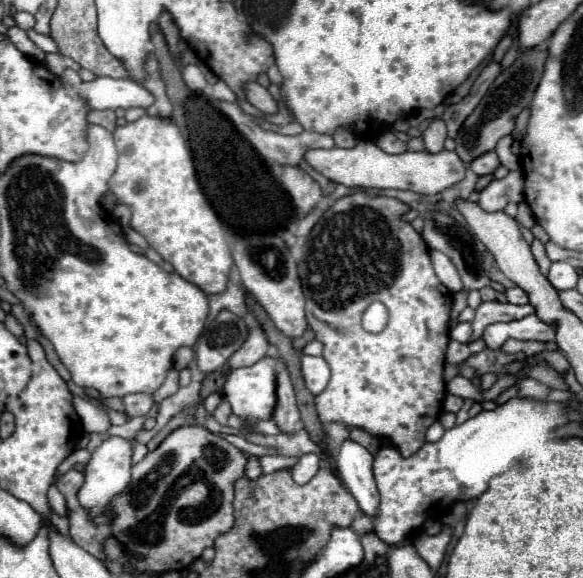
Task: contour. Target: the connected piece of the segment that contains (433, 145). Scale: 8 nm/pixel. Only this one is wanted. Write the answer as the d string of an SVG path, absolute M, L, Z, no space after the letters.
M441 118L431 120L431 124L427 126L427 130L423 132L423 140L425 140L425 150L429 152L441 152L443 150L443 142L447 138L447 130L441 122Z

